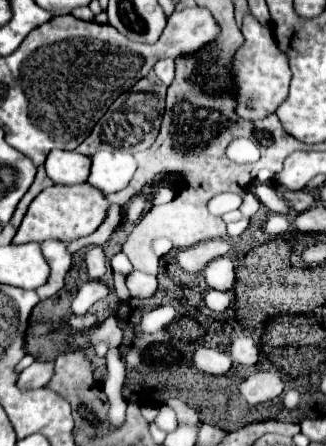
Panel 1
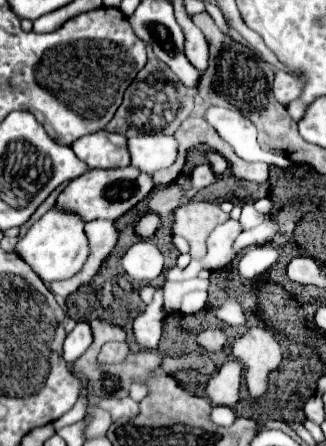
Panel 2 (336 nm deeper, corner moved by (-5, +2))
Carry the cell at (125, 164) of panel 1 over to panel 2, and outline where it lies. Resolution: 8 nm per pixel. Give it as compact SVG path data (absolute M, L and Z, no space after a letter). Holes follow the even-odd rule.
M140 134L128 140L132 164L142 172L156 172L174 164L178 156L178 142L168 134Z

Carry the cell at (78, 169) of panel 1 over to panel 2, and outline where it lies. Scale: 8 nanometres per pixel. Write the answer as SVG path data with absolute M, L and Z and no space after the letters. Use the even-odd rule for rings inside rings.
M100 130L72 144L76 156L90 168L124 168L130 164L128 142L118 132Z

